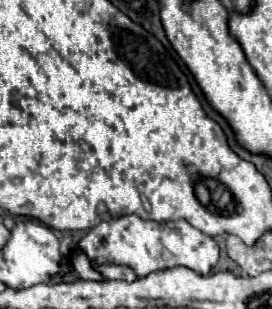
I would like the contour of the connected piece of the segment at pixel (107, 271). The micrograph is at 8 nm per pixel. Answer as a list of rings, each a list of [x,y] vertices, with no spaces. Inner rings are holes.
[[[94,261],[94,269],[100,271],[104,279],[124,279],[124,281],[136,279],[136,273],[126,265],[110,265],[110,263],[96,263]]]

